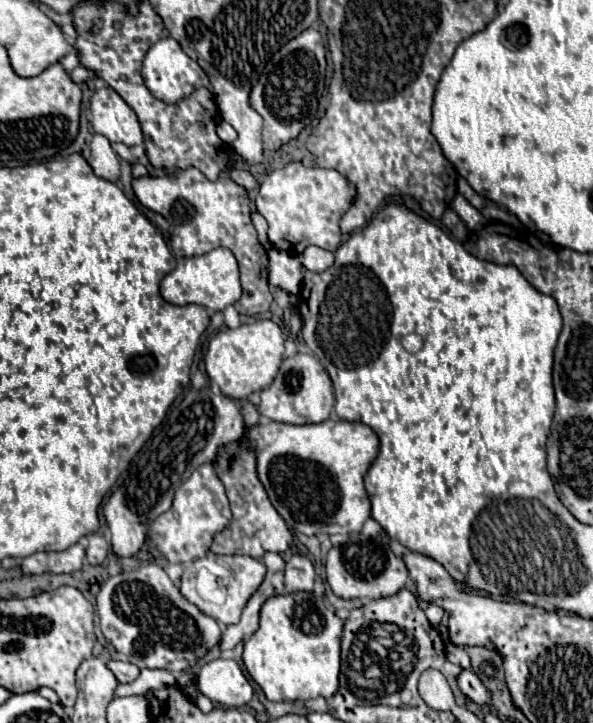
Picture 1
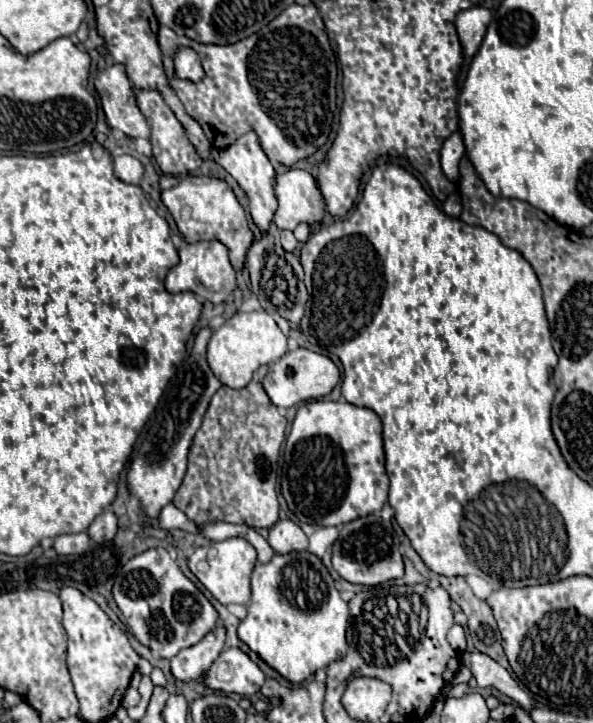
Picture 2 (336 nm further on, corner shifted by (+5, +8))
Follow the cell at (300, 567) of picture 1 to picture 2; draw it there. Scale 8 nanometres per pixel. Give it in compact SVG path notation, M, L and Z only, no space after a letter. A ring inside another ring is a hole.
M289 518L279 520L275 526L269 528L267 542L277 554L293 552L293 550L307 550L307 536L305 532Z

